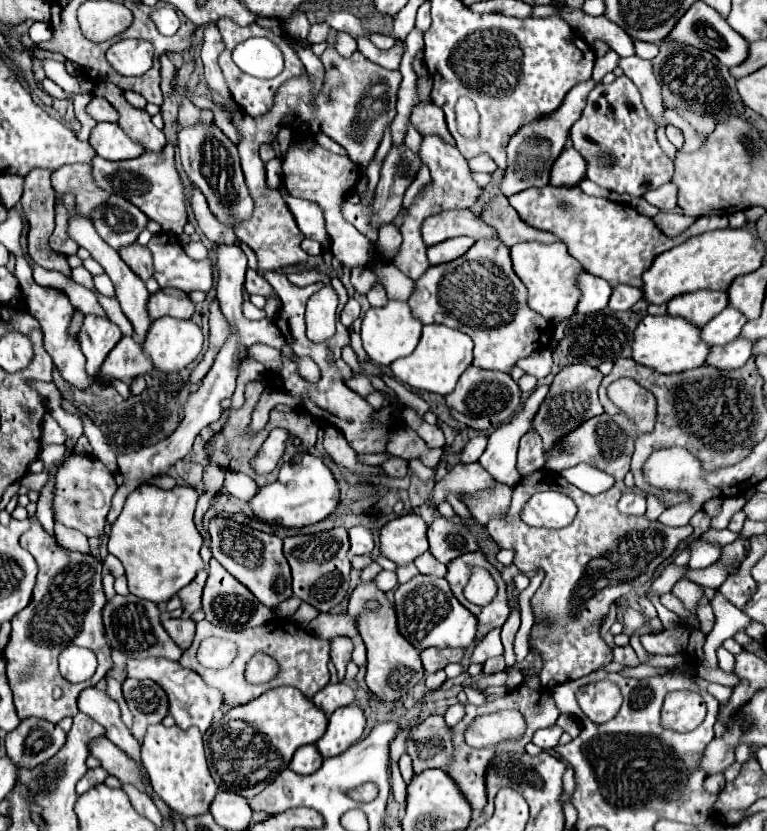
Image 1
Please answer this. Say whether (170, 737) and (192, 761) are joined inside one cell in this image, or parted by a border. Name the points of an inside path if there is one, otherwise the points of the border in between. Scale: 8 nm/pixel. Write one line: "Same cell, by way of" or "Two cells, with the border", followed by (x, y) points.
Same cell, by way of (182, 749)

